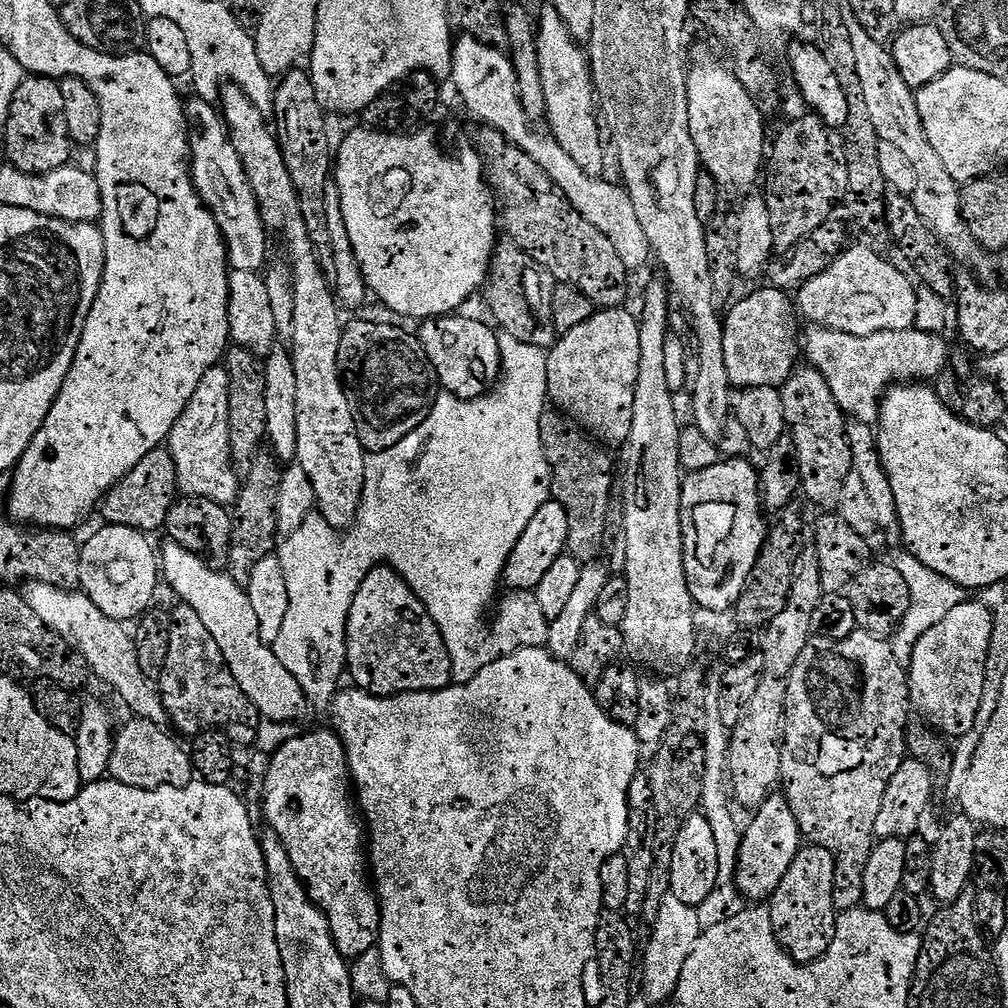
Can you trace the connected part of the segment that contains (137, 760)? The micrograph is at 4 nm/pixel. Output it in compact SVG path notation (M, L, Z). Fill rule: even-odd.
M133 717L124 729L115 733L111 779L135 788L185 788L193 783L191 755L166 732L165 727L148 719Z

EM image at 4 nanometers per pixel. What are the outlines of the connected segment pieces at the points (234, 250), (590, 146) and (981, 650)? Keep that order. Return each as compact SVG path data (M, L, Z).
M192 98L186 104L186 123L190 129L192 185L196 187L205 208L211 210L212 217L218 222L228 251L229 269L259 273L270 260L270 232L256 204L254 190L246 178L242 158L238 158L238 150L234 150L232 140L228 137L221 113L209 101Z
M545 6L540 12L535 44L537 62L541 70L542 90L545 91L544 115L550 133L586 174L603 177L604 148L600 145L602 124L597 116L597 105L594 103L592 70L585 49L572 37L558 10L551 6Z
M968 600L965 604L953 603L946 618L936 622L926 634L912 647L908 669L908 689L912 692L912 702L928 715L927 723L948 738L959 738L975 729L978 708L982 701L983 683L986 682L987 654L990 652L993 628L993 609Z

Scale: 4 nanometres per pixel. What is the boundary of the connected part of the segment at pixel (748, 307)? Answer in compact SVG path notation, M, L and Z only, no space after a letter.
M763 286L757 292L744 296L732 309L724 322L724 353L726 354L726 374L733 389L741 390L752 387L772 387L779 389L788 380L788 375L798 367L796 352L802 348L802 328L796 325L798 308L793 297L787 291Z

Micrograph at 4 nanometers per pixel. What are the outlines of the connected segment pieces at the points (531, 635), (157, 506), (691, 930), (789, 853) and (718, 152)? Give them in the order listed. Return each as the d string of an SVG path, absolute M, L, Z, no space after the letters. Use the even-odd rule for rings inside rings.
M504 334L500 336L500 358L503 372L498 386L493 387L491 391L478 397L477 400L461 400L459 396L451 394L437 395L432 405L432 411L425 416L422 423L405 440L398 442L384 452L373 452L368 456L366 482L362 490L362 502L356 515L356 523L347 529L343 535L337 529L325 524L324 519L318 514L311 514L305 518L298 530L294 530L279 545L278 559L282 566L282 574L286 574L286 591L290 594L290 610L286 610L286 622L282 622L282 630L276 639L274 651L278 662L282 662L282 666L286 666L286 670L290 670L290 674L294 674L294 678L298 678L298 686L302 686L305 701L309 705L317 704L318 707L327 709L335 700L336 693L341 687L340 675L343 677L348 667L348 615L350 614L350 606L354 602L354 594L358 594L358 586L362 586L366 574L381 566L393 568L407 582L415 596L426 606L430 618L438 626L444 644L448 648L452 678L455 683L470 682L479 672L486 670L486 666L490 666L498 658L517 652L520 648L543 648L547 645L550 621L548 615L542 610L542 606L538 606L535 595L531 591L509 591L507 593L509 596L500 604L500 613L493 618L489 628L488 616L484 613L496 596L496 587L501 587L504 567L508 564L508 559L518 542L518 538L522 538L522 530L526 530L526 526L530 526L530 518L534 518L534 514L538 514L538 510L552 496L552 471L548 465L540 437L540 419L549 403L548 379L546 378L548 352L538 346L527 345L525 342L520 342L518 339Z
M167 447L155 448L134 469L115 484L101 501L100 515L104 522L138 529L145 534L165 527L167 516L178 498L177 468Z
M669 894L662 902L655 924L651 925L648 946L644 949L644 970L642 973L642 992L654 1003L671 1001L676 995L676 987L682 978L682 966L694 950L694 942L700 937L697 909Z
M783 794L767 796L753 816L756 817L749 822L748 828L746 824L742 832L740 853L737 855L736 885L749 901L764 902L778 890L801 850L802 837L798 818L794 818L794 810L790 810L788 797Z
M704 46L693 47L691 53L691 66L688 71L687 80L687 102L689 103L689 115L690 115L690 134L694 139L695 149L698 150L700 162L705 173L708 172L717 180L720 184L729 184L732 188L748 188L756 179L759 181L761 179L762 173L766 168L766 140L764 144L764 123L766 123L766 117L759 112L758 107L754 106L754 101L747 94L746 90L742 88L742 83L738 82L738 78L732 72L731 68L727 63L722 62L719 64L714 57L708 56L708 50Z

